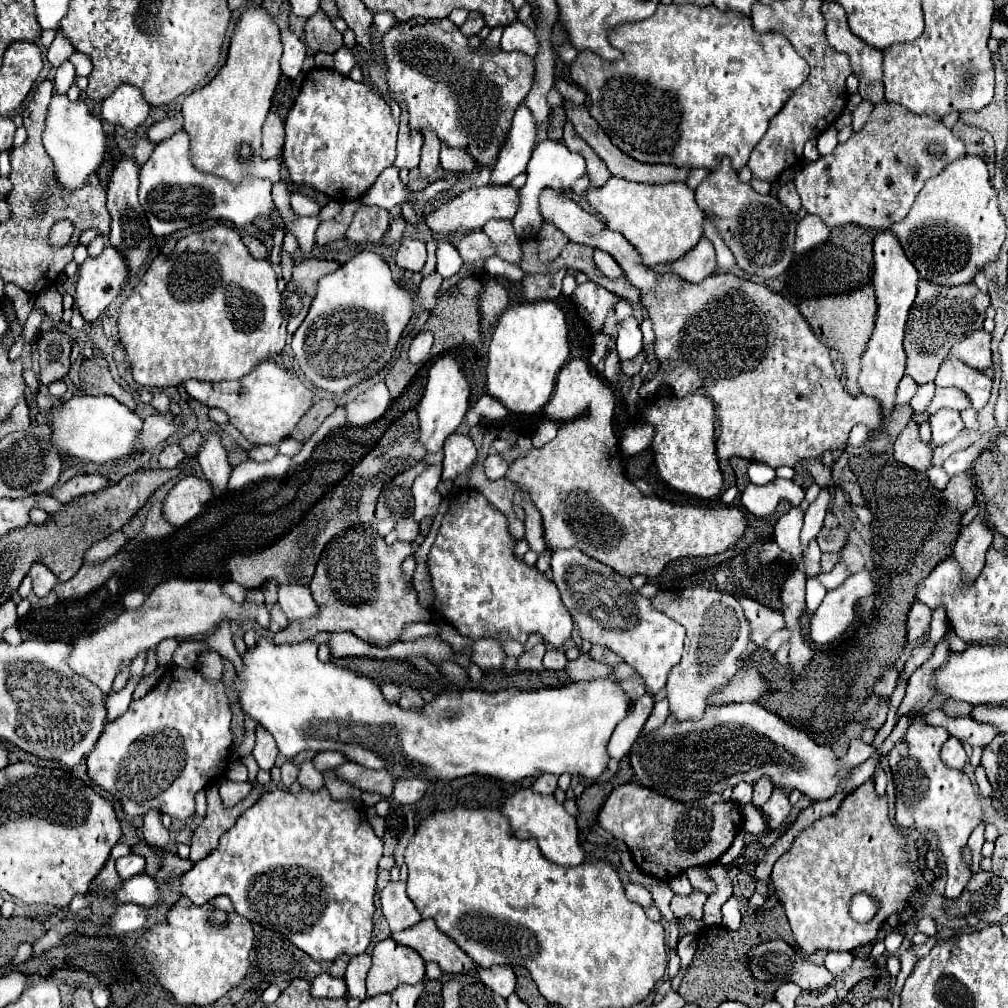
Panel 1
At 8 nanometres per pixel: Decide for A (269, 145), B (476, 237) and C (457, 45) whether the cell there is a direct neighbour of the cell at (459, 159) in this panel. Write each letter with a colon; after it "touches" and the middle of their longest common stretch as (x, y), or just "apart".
A: apart
B: apart
C: touches (465, 149)

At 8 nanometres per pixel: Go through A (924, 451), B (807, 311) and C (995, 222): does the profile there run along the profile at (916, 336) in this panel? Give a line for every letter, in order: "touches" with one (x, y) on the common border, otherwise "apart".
A: apart
B: apart
C: touches (945, 284)

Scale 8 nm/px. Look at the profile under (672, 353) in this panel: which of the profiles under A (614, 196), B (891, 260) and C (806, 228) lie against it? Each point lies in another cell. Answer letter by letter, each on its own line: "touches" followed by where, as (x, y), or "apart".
A: touches (625, 239)
B: touches (878, 404)
C: apart

